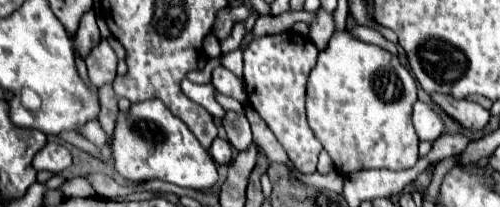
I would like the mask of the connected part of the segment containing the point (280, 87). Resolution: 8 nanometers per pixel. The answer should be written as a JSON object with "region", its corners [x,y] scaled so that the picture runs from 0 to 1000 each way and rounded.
{"region":[[[586,150],[562,169],[510,179],[494,227],[494,246],[486,256],[490,295],[486,382],[494,411],[498,498],[538,604],[538,623],[578,749],[582,787],[602,836],[630,836],[634,758],[646,720],[642,691],[622,643],[610,565],[610,411],[618,343],[634,304],[634,256],[638,246],[618,188]]]}

